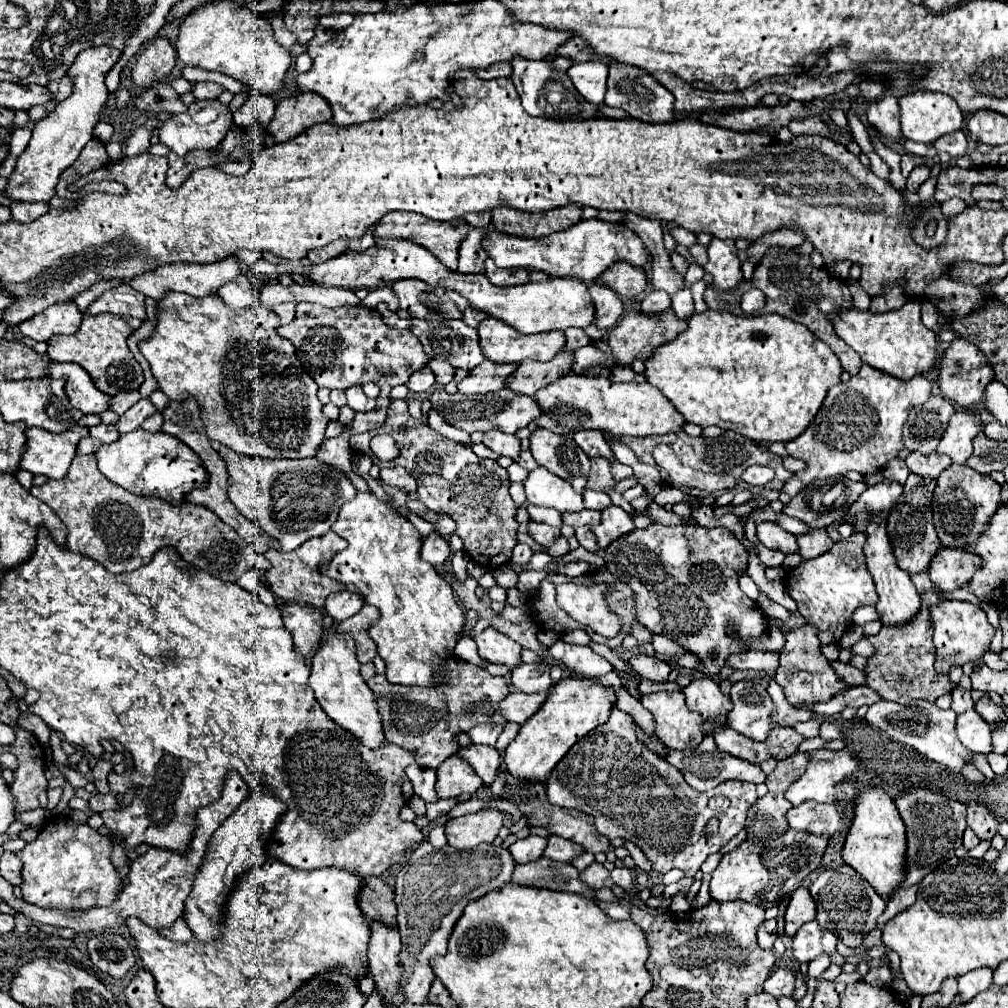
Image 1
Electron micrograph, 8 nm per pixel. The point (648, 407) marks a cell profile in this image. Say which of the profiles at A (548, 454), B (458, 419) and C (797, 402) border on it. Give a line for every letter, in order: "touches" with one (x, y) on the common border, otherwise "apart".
A: touches (554, 432)
B: touches (538, 408)
C: touches (667, 399)

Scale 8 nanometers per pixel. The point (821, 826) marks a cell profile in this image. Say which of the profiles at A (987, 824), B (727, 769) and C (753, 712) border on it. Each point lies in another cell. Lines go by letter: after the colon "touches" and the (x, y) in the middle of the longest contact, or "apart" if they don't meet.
A: apart
B: apart
C: apart

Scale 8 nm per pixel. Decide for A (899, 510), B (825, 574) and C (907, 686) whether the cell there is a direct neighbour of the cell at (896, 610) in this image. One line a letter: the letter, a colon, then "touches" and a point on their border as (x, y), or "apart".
A: touches (893, 550)
B: touches (868, 569)
C: touches (908, 619)

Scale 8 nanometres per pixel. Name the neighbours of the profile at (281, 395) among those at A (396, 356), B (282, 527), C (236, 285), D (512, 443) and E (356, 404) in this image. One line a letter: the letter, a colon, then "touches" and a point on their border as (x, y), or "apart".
A: touches (297, 356)
B: touches (265, 458)
C: touches (226, 304)
D: apart
E: apart

